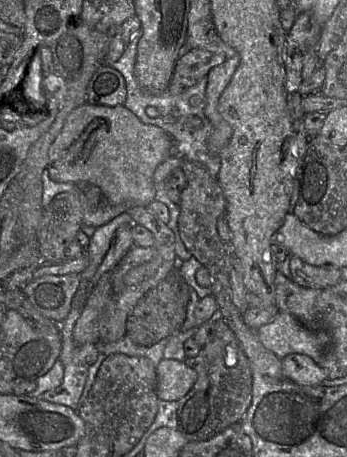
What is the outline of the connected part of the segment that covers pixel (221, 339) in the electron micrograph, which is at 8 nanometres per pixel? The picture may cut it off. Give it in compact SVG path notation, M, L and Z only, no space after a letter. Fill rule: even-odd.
M217 315L213 339L195 357L184 362L197 373L191 390L178 400L177 430L188 441L205 441L241 422L252 401L252 369L235 333Z

